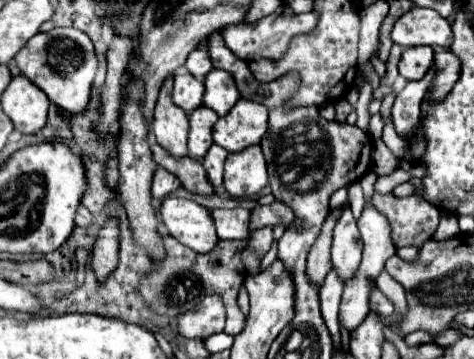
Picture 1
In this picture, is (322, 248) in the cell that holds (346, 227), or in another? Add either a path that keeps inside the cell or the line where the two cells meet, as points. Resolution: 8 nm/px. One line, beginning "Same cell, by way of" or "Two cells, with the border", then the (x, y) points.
Two cells, with the border (332, 269), (330, 256), (334, 228), (337, 224), (337, 221), (341, 218), (342, 212), (347, 207), (350, 207)

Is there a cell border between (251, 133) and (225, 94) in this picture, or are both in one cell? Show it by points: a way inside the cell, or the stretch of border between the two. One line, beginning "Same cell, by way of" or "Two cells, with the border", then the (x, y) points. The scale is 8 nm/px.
Two cells, with the border (220, 118), (224, 117), (237, 104), (237, 101), (239, 101), (240, 98)

